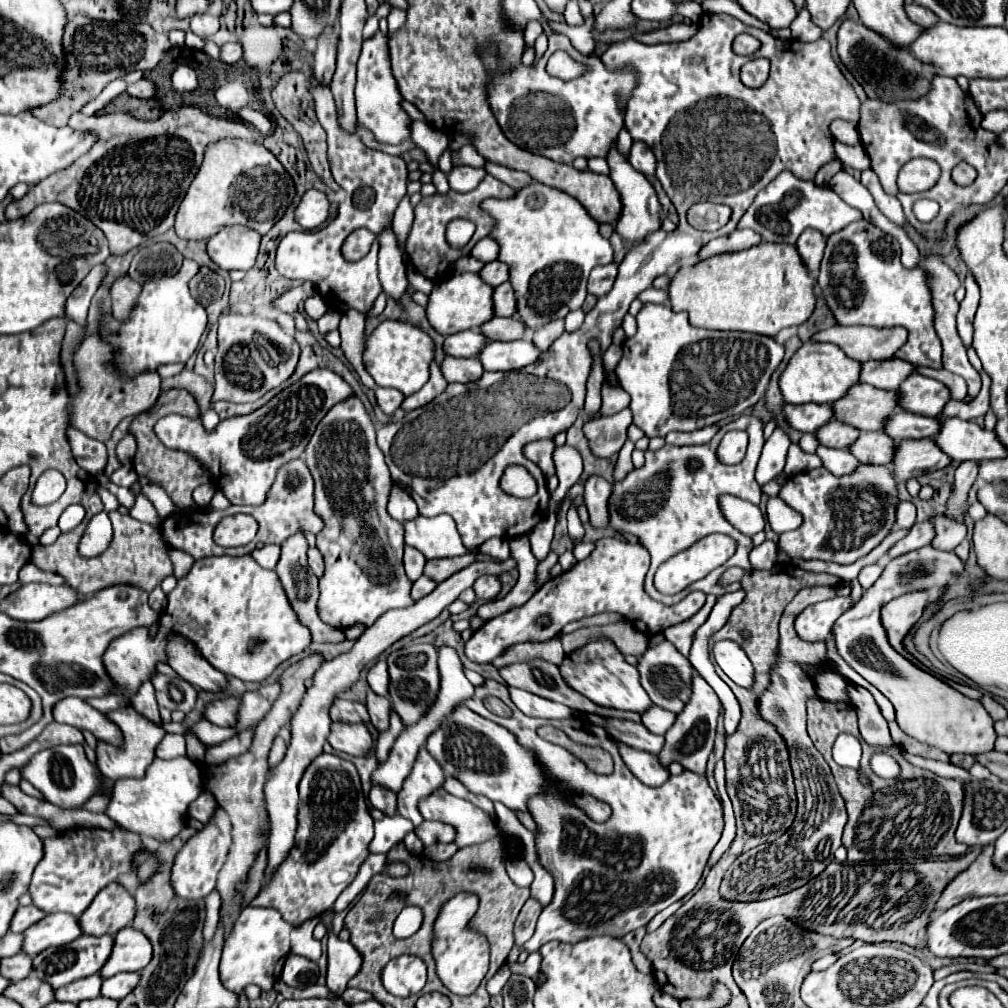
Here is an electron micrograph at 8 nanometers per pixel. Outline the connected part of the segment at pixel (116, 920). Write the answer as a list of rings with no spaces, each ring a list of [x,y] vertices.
[[[110,884],[98,892],[98,898],[94,898],[90,910],[78,918],[78,924],[82,926],[84,934],[114,936],[132,922],[134,914],[134,898],[124,890],[122,884]]]

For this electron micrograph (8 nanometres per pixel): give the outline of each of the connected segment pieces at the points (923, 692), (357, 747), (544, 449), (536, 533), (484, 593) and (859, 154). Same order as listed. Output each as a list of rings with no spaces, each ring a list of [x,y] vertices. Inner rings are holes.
[[[924,546],[902,554],[890,560],[882,576],[868,590],[864,590],[862,600],[836,620],[834,636],[840,656],[894,704],[896,722],[908,736],[936,746],[948,754],[980,754],[990,752],[996,740],[994,720],[988,716],[982,704],[952,690],[946,682],[920,670],[910,660],[892,650],[880,624],[880,606],[886,602],[914,590],[940,590],[952,586],[962,574],[964,564],[954,552],[942,552],[932,546]]]
[[[334,722],[328,742],[336,752],[342,752],[348,756],[366,756],[372,746],[372,736],[364,724]]]
[[[538,440],[538,442],[528,442],[522,452],[526,454],[526,458],[530,458],[534,464],[540,466],[540,470],[546,476],[554,476],[554,462],[552,462],[552,450],[554,450],[554,442],[552,440]]]
[[[546,514],[546,518],[542,518],[542,522],[538,522],[538,526],[534,526],[534,530],[528,534],[530,544],[532,544],[532,552],[538,560],[544,560],[546,554],[550,552],[550,542],[552,542],[552,534],[554,534],[554,522],[556,516],[554,514]]]
[[[480,576],[472,588],[478,600],[490,600],[500,592],[500,580],[496,576]]]
[[[834,142],[834,152],[846,166],[852,166],[856,170],[870,168],[870,158],[866,158],[866,150],[862,150],[862,146],[846,146],[840,142]]]

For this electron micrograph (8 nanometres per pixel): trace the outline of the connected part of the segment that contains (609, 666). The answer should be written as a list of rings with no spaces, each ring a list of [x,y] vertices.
[[[604,640],[604,642],[606,644],[586,644],[580,650],[574,650],[572,654],[568,654],[560,664],[560,674],[564,682],[572,690],[584,694],[588,700],[592,700],[598,706],[644,714],[652,706],[652,700],[640,686],[636,666],[630,666],[624,660],[624,654],[620,654],[616,644],[612,644],[610,640]]]

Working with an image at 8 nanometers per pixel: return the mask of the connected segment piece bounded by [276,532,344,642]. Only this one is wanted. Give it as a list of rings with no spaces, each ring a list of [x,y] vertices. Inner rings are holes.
[[[298,532],[294,536],[290,536],[284,544],[282,544],[282,556],[276,564],[276,574],[282,582],[282,588],[286,590],[286,596],[288,596],[288,602],[292,606],[292,610],[298,614],[298,620],[310,630],[312,634],[312,642],[338,642],[338,640],[344,640],[344,632],[334,628],[334,626],[326,626],[326,622],[322,622],[318,618],[318,596],[320,596],[320,590],[318,590],[318,578],[314,576],[314,572],[308,568],[308,562],[306,562],[306,550],[308,550],[308,542],[306,538]]]

